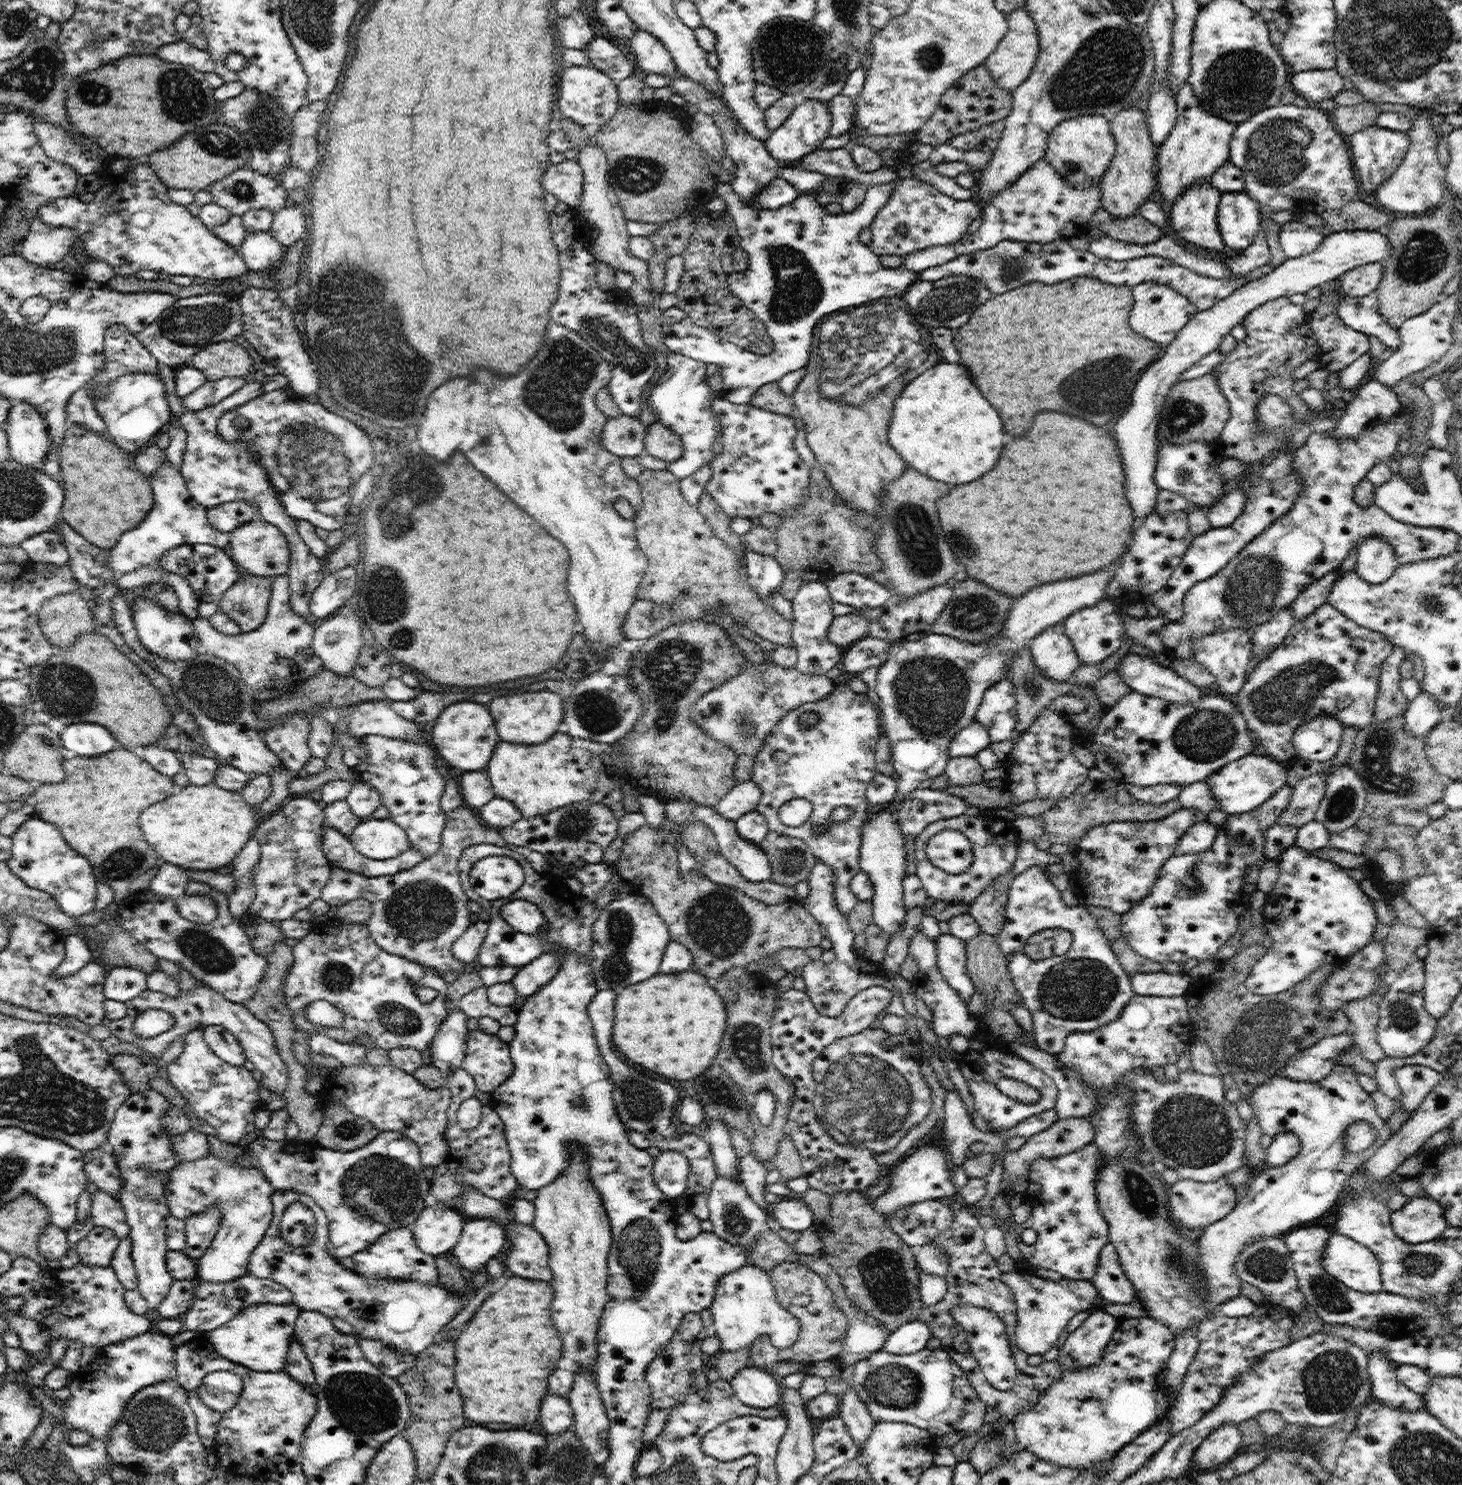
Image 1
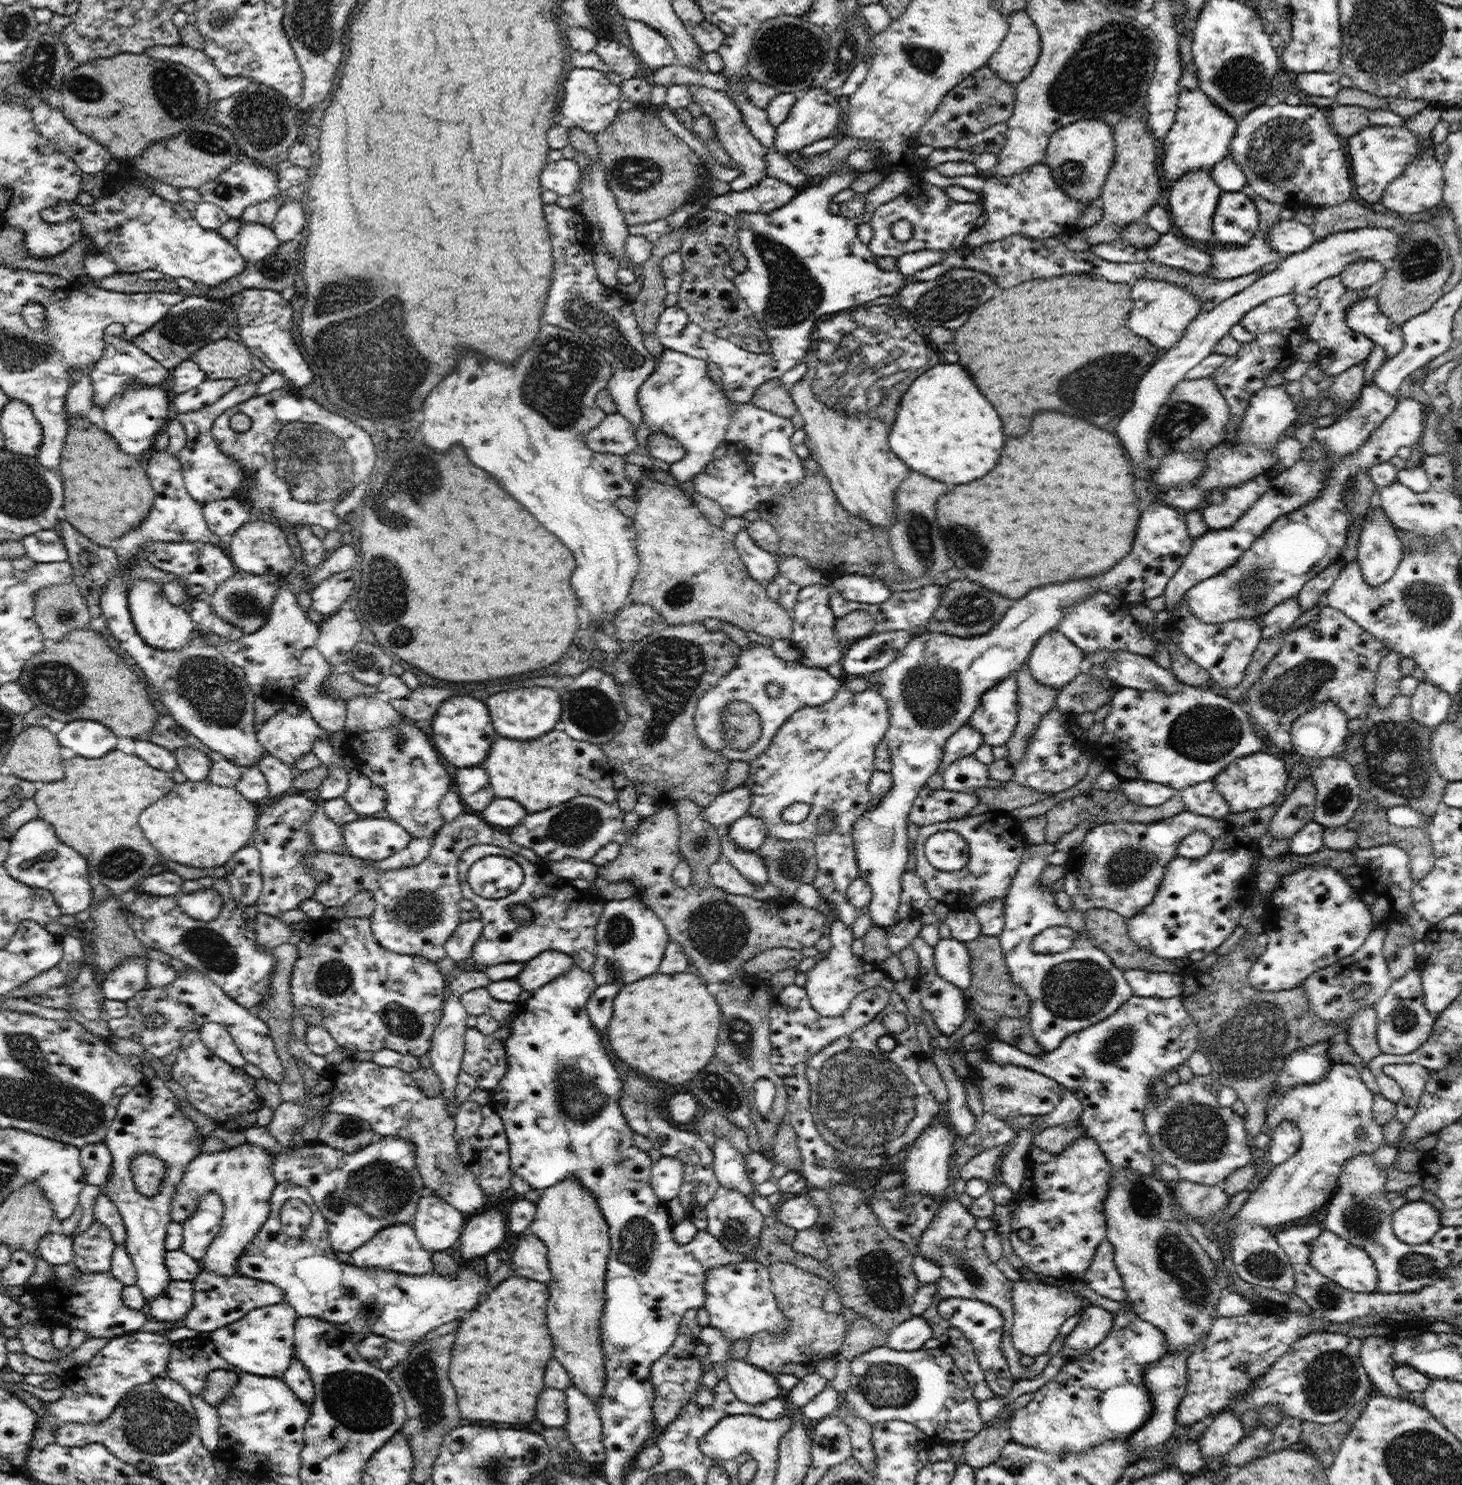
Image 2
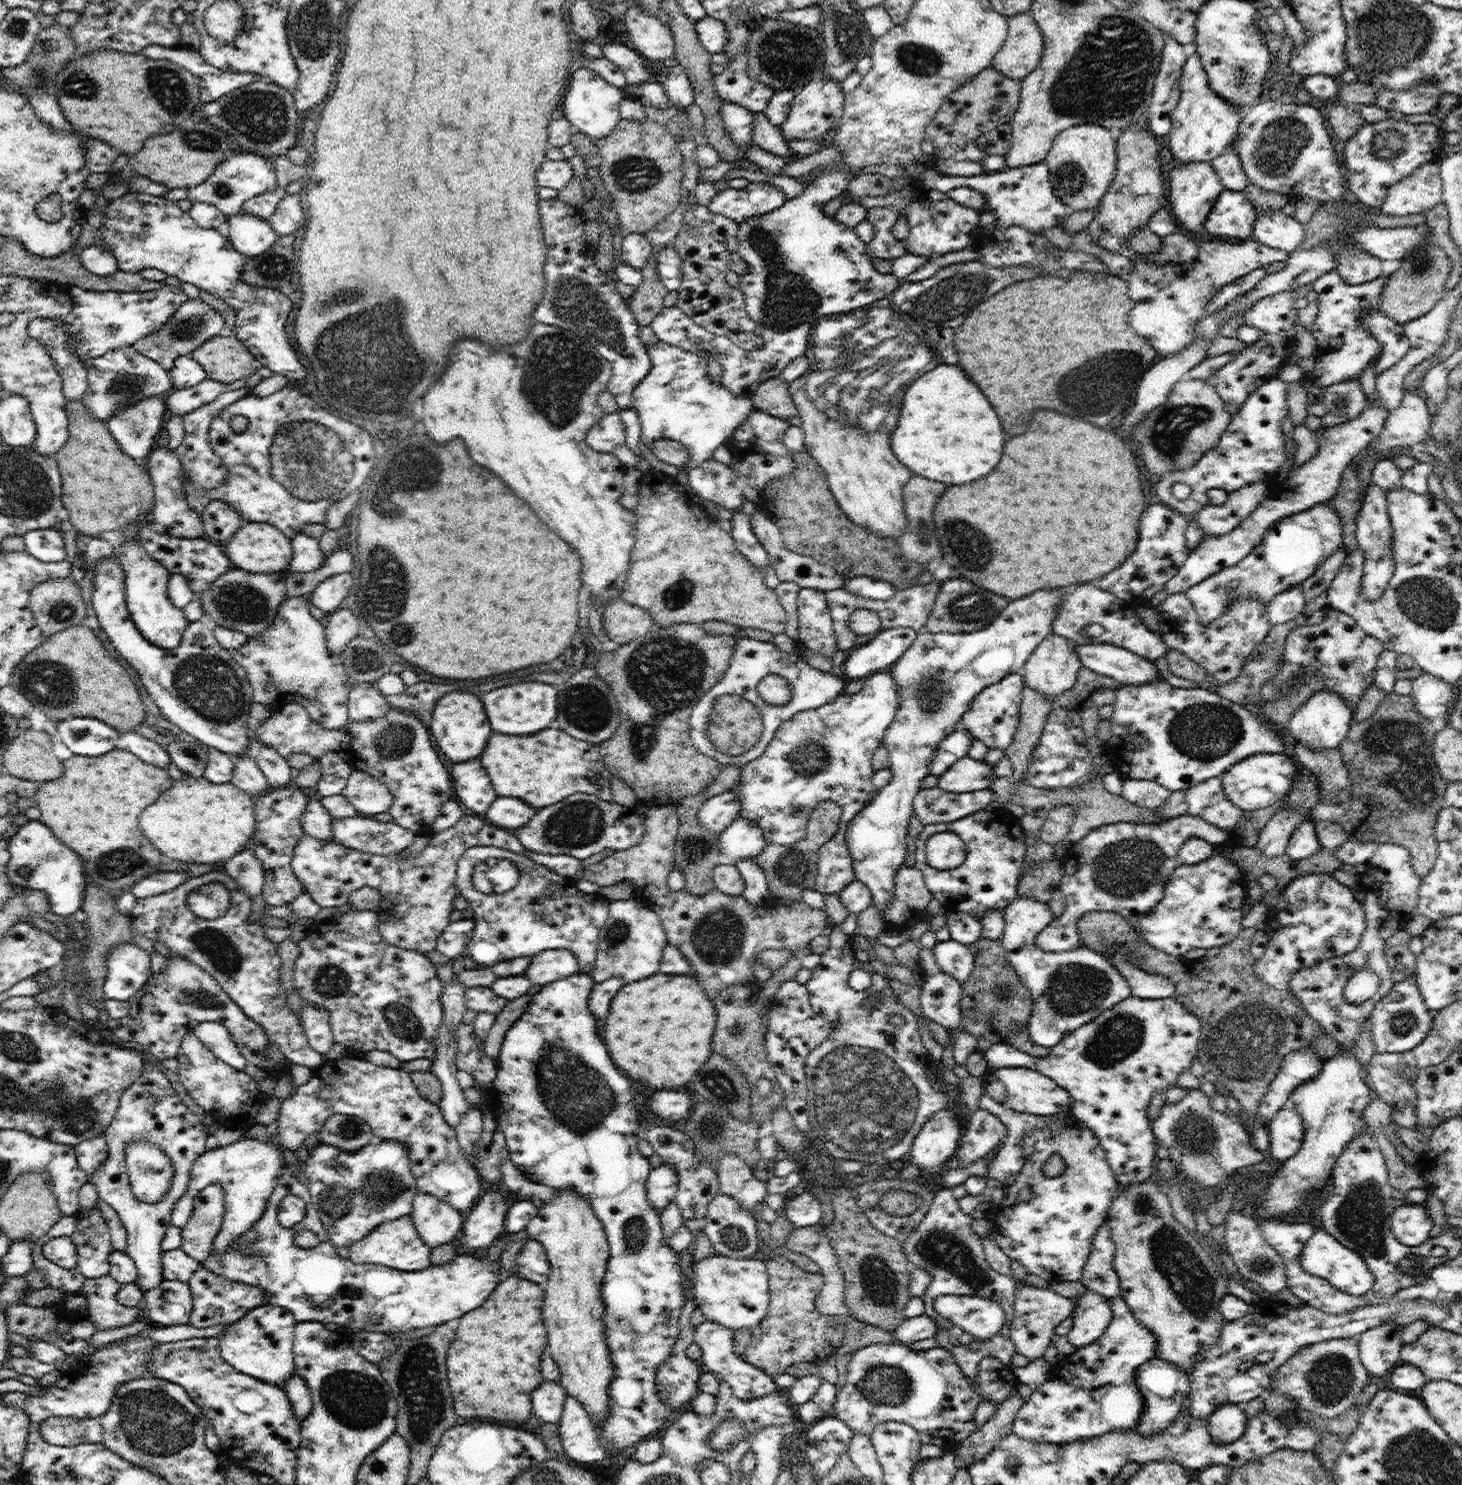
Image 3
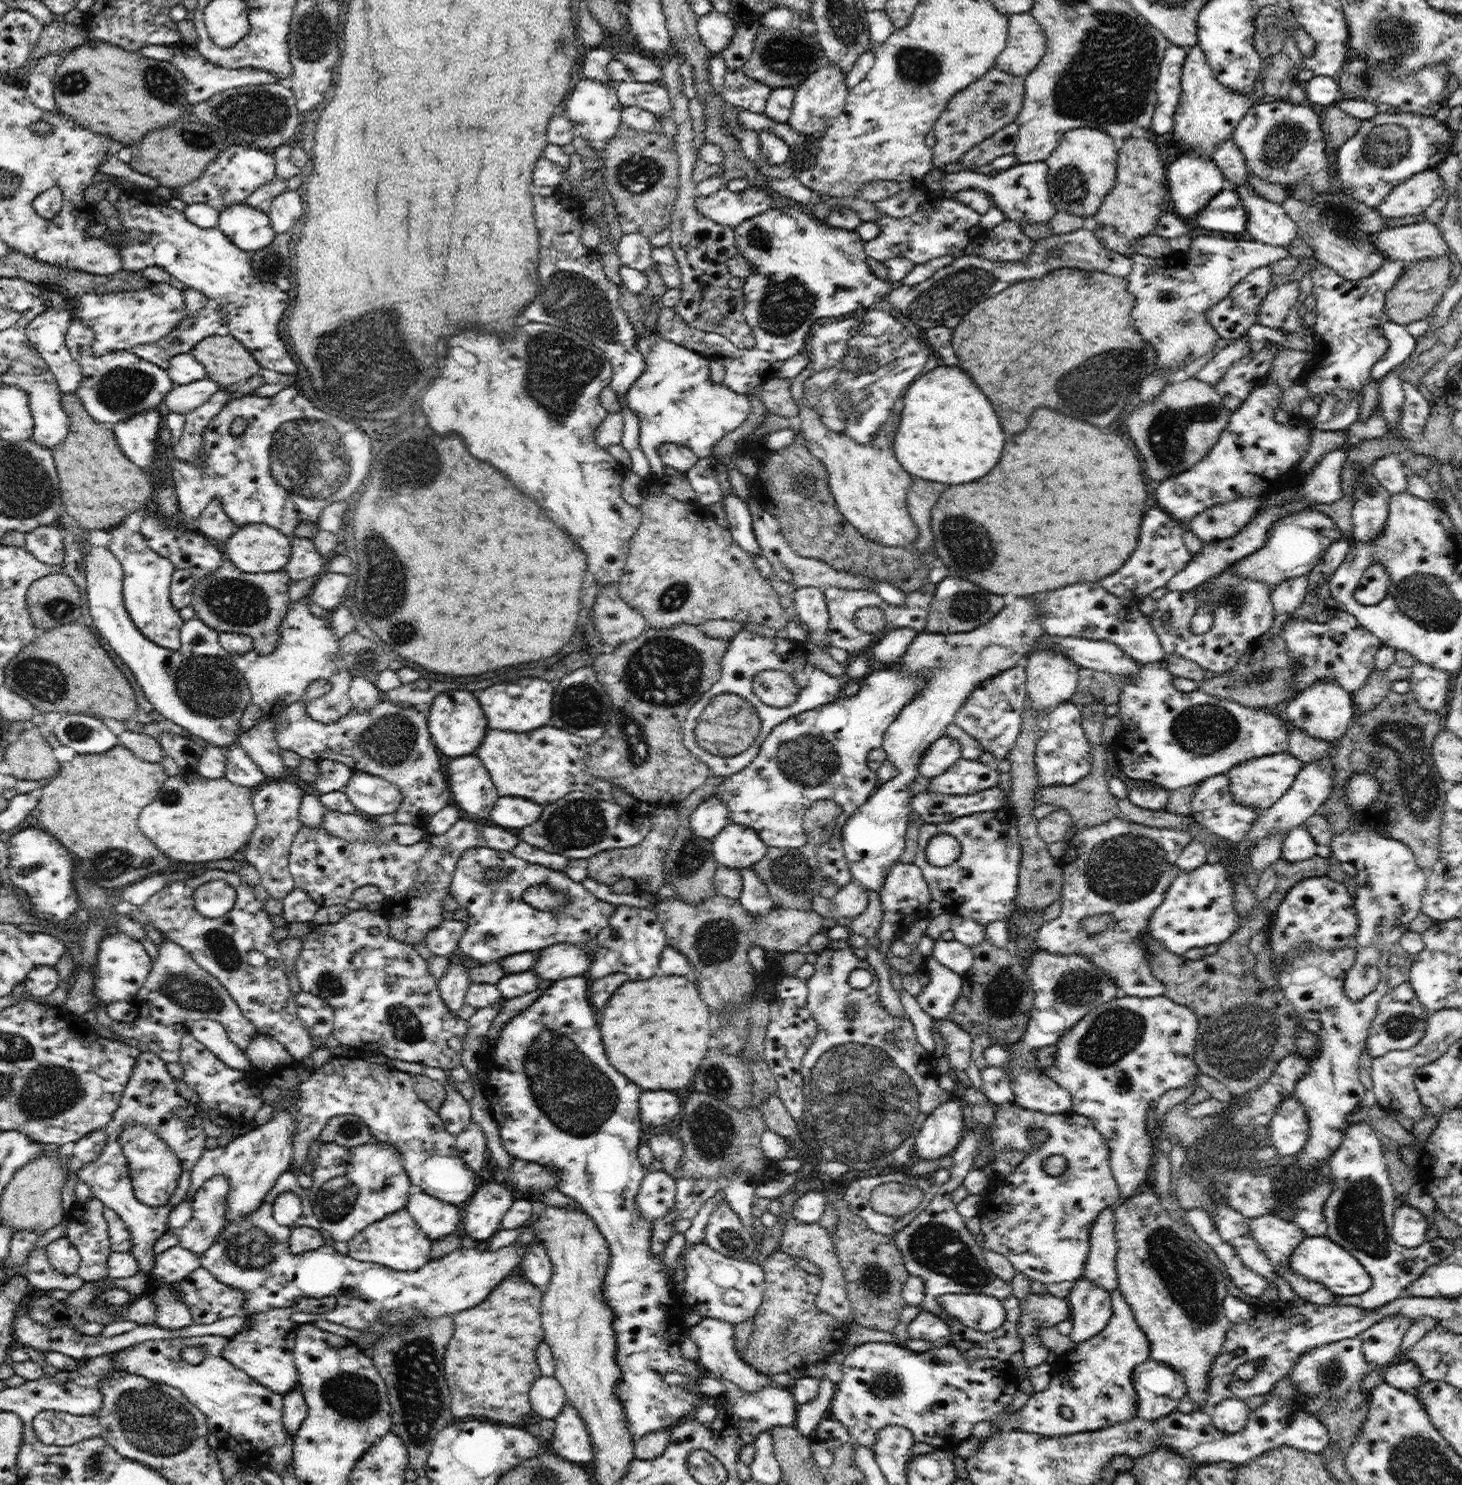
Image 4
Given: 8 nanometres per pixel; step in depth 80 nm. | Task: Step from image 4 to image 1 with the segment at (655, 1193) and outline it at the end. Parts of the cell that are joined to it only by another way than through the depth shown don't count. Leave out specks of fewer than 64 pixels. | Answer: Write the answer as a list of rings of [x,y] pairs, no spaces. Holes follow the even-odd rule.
[[[666,1150],[655,1158],[653,1179],[670,1199],[681,1197],[687,1189],[690,1172],[689,1160],[680,1152]]]

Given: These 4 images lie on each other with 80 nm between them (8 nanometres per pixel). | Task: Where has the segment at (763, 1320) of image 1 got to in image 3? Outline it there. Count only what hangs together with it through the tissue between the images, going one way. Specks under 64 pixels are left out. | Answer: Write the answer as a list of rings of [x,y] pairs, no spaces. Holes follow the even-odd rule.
[[[716,1254],[702,1260],[694,1260],[692,1266],[692,1300],[710,1322],[716,1322],[736,1331],[749,1326],[756,1328],[766,1316],[771,1298],[765,1259],[759,1255],[755,1258],[743,1259]]]

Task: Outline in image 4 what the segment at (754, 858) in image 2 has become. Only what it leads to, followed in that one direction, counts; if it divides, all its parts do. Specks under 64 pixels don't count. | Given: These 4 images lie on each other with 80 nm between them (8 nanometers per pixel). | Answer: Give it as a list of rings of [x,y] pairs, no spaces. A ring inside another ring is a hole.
[[[741,868],[743,889],[738,900],[742,907],[751,912],[755,919],[765,917],[768,911],[775,907],[767,886],[751,868]]]

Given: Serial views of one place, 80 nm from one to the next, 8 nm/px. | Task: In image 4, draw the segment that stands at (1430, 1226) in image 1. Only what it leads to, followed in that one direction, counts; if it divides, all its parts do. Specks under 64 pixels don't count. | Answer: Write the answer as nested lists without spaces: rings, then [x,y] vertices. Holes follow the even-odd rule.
[[[1402,1205],[1394,1212],[1391,1237],[1394,1242],[1413,1249],[1426,1240],[1429,1222],[1420,1210],[1409,1205]]]

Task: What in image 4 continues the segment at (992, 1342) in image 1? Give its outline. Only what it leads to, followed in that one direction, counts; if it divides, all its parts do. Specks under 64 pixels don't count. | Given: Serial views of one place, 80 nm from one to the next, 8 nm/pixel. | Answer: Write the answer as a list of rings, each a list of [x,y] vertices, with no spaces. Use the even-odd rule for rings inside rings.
[[[946,1293],[937,1301],[950,1316],[983,1332],[997,1329],[1005,1321],[1003,1304],[990,1295]],[[882,1341],[878,1342],[866,1342],[860,1344],[844,1358],[844,1363],[841,1365],[842,1376],[840,1382],[837,1382],[836,1392],[834,1398],[832,1399],[830,1406],[830,1417],[838,1419],[843,1425],[849,1430],[852,1445],[862,1445],[873,1450],[875,1445],[875,1436],[880,1429],[885,1426],[898,1425],[908,1428],[912,1431],[915,1442],[926,1442],[930,1446],[936,1449],[951,1450],[959,1446],[965,1439],[971,1436],[972,1428],[977,1422],[982,1422],[983,1420],[988,1420],[990,1422],[996,1419],[1001,1420],[1001,1425],[1005,1430],[1013,1431],[1020,1430],[1019,1428],[1019,1418],[1017,1418],[1018,1410],[1011,1412],[1011,1400],[1014,1395],[1019,1391],[1020,1383],[1022,1381],[1022,1375],[1019,1373],[1018,1369],[1010,1365],[1010,1362],[1006,1359],[995,1359],[995,1358],[975,1358],[975,1360],[967,1360],[967,1358],[960,1353],[960,1350],[956,1347],[942,1346],[942,1348],[932,1348],[928,1352],[913,1352],[908,1350],[908,1348],[900,1348],[900,1346],[894,1346],[894,1343],[884,1343]]]

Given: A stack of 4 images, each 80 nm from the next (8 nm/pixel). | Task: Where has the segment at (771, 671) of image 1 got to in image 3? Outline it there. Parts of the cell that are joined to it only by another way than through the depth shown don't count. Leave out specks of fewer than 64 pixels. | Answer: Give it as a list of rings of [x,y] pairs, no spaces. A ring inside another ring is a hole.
[[[746,636],[737,641],[736,651],[732,654],[728,671],[721,678],[721,681],[716,683],[706,694],[702,695],[694,705],[689,720],[690,729],[688,729],[688,734],[690,734],[690,740],[692,740],[693,745],[701,753],[716,759],[723,768],[729,764],[737,764],[742,768],[747,762],[756,760],[766,750],[766,747],[774,739],[774,734],[778,731],[778,727],[789,718],[792,718],[794,714],[803,710],[815,709],[836,700],[839,694],[842,694],[842,691],[845,690],[847,678],[844,673],[838,676],[833,675],[830,671],[824,672],[820,669],[813,668],[812,665],[796,656],[795,651],[794,654],[786,654],[786,652],[781,652],[772,642],[762,642],[761,640],[750,639]],[[768,675],[783,676],[792,687],[791,697],[782,706],[768,704],[759,696],[757,686]],[[723,694],[742,695],[757,707],[763,718],[763,734],[760,741],[748,752],[744,752],[743,755],[729,755],[728,753],[720,752],[710,742],[710,738],[706,736],[708,720],[714,701]]]

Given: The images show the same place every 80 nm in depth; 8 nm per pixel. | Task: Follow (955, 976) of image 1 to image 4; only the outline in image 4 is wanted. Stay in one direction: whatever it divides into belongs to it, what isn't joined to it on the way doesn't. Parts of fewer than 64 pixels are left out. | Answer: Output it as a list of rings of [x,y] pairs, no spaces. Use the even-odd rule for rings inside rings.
[[[955,938],[952,940],[935,940],[932,952],[942,965],[947,966],[960,975],[966,973],[973,965],[971,947],[962,944]]]

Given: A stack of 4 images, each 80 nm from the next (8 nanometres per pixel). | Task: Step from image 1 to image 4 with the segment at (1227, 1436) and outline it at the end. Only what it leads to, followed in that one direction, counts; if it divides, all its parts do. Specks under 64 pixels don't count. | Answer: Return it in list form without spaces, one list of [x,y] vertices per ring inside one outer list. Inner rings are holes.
[[[1233,1396],[1225,1398],[1210,1412],[1213,1425],[1224,1434],[1234,1434],[1244,1430],[1250,1409],[1246,1401]]]

